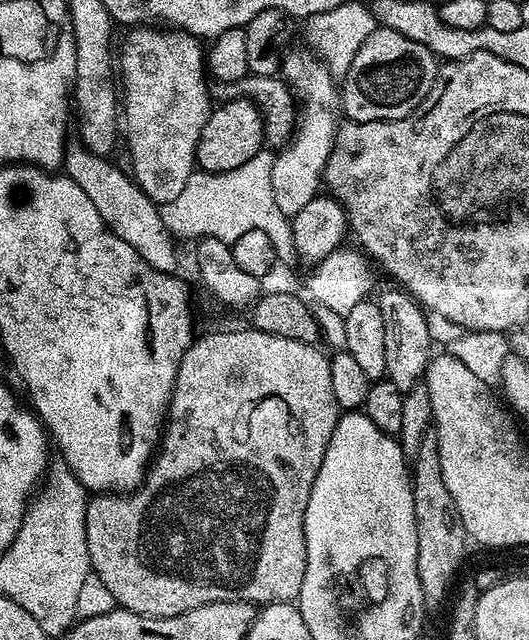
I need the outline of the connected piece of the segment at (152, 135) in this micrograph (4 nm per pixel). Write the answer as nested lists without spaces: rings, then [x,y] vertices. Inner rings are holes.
[[[144,25],[139,29],[129,30],[132,32],[128,35],[128,44],[125,45],[124,52],[121,55],[119,52],[118,55],[118,71],[124,74],[122,135],[123,138],[124,135],[128,138],[128,155],[132,158],[131,174],[135,184],[150,202],[163,205],[174,201],[174,197],[178,197],[178,193],[186,189],[186,181],[194,173],[196,146],[202,137],[202,129],[214,110],[214,102],[208,96],[206,51],[201,40],[179,29],[155,31],[152,27],[155,26]]]

